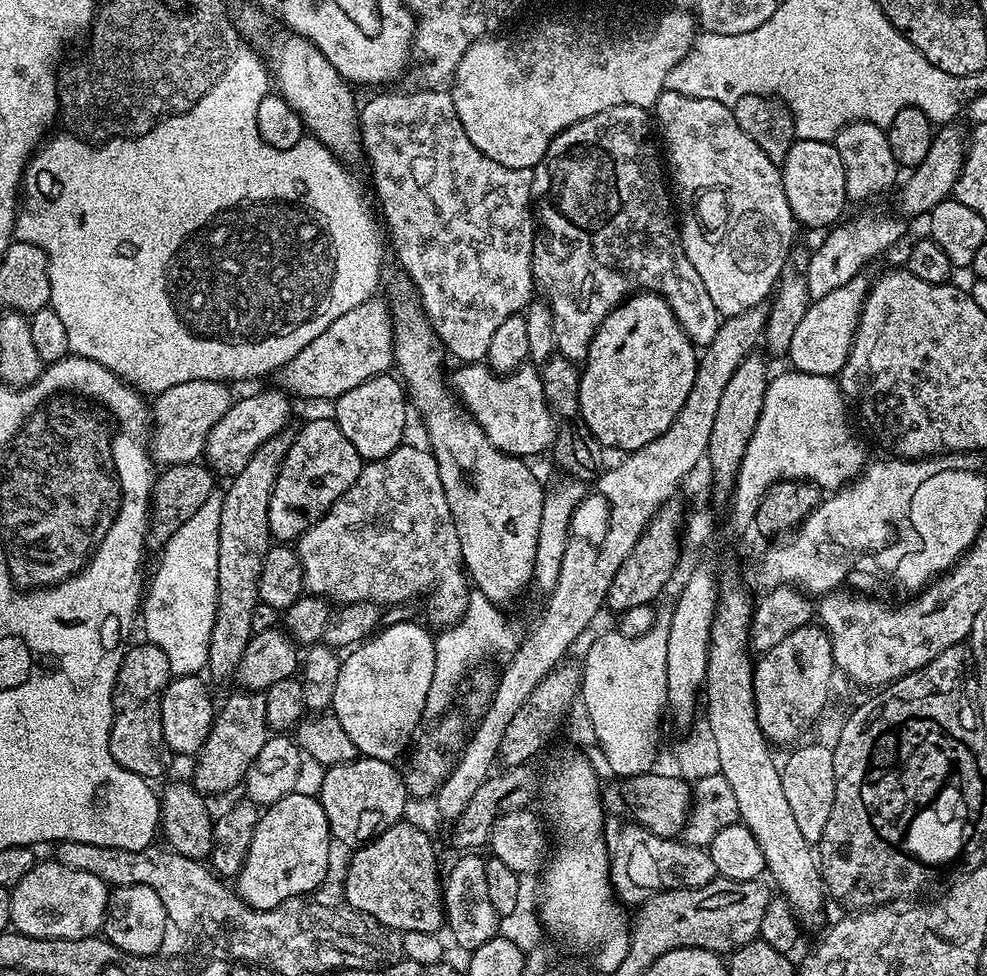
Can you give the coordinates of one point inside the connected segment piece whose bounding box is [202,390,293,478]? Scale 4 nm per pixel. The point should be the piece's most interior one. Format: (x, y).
(250, 422)

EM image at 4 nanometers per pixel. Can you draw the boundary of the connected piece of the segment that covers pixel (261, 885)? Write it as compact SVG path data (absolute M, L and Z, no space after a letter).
M300 791L287 792L285 796L278 798L278 802L267 805L259 813L244 864L234 880L234 888L240 900L251 909L259 912L269 911L288 900L295 900L297 896L303 896L305 892L315 892L325 883L324 875L328 872L328 844L330 845L326 814L315 795L307 796Z

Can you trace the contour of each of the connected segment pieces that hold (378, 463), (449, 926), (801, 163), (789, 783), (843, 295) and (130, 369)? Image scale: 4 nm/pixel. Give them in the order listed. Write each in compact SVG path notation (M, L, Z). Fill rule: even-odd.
M405 442L386 458L365 463L364 469L360 471L354 482L354 486L350 486L350 490L346 490L346 494L342 494L342 498L338 498L338 502L334 502L334 506L327 514L300 537L295 549L296 553L300 555L300 565L304 571L304 586L311 595L327 598L332 602L337 600L337 605L340 606L351 606L361 602L387 606L387 604L396 604L399 600L412 600L419 592L424 592L427 588L436 588L428 596L429 614L436 620L455 622L463 617L470 593L470 580L460 559L458 530L454 526L454 518L450 514L450 506L446 502L446 494L442 490L442 478L438 474L438 462L432 456L431 451L425 450L423 447L421 447L422 449L411 448L410 444Z
M460 854L452 864L452 869L442 882L442 903L444 905L444 919L446 932L456 939L460 948L465 948L465 953L472 953L478 946L487 940L493 940L497 934L496 928L502 924L501 917L490 906L489 895L486 894L486 868L485 857L480 854Z
M793 139L779 169L782 186L786 192L786 202L792 211L793 220L803 227L805 224L808 228L827 229L843 217L840 215L844 212L848 191L842 158L835 143L827 140Z
M827 743L803 744L792 750L797 752L790 753L788 761L780 768L782 794L786 794L786 803L790 806L790 814L794 814L798 830L808 841L816 842L819 841L822 830L830 818L830 810L836 797L834 764L832 749Z
M864 274L856 276L844 286L838 286L838 290L809 303L806 314L802 314L802 322L798 322L798 327L794 329L794 338L790 338L790 350L786 357L795 371L835 377L844 369L856 328L860 325L864 299L868 297L870 280L866 277Z
M248 48L241 52L239 49L235 59L226 65L214 86L195 106L186 114L149 127L149 132L142 136L108 138L103 141L105 144L87 144L76 136L56 136L37 147L24 170L14 236L16 240L38 246L46 254L50 307L66 325L68 346L75 355L106 366L124 383L146 394L159 394L178 382L191 380L248 380L251 376L275 373L302 346L318 338L334 318L342 318L346 310L354 310L354 306L362 306L362 302L377 295L380 240L375 236L376 224L364 209L359 190L344 169L347 167L325 144L311 138L300 140L290 150L278 150L266 143L258 128L258 106L269 92L270 76L262 67L261 57Z

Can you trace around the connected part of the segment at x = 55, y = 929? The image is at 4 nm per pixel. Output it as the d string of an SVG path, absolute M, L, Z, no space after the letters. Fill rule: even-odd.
M48 858L45 864L36 863L30 874L11 889L11 927L36 940L81 940L95 936L104 926L109 891L102 878Z

